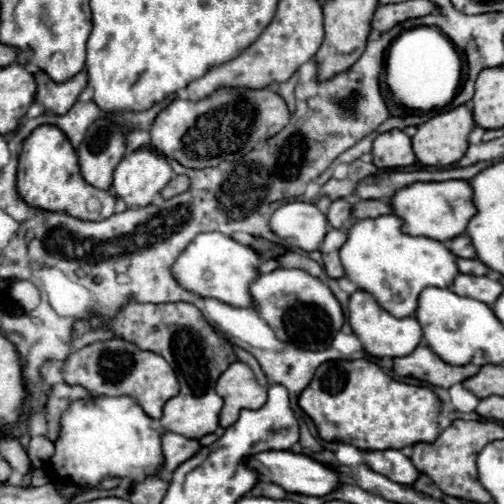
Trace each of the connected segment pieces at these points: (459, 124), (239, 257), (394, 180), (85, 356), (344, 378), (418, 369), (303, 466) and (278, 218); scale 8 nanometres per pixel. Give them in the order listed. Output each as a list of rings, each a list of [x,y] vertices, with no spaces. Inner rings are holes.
[[[460,105],[456,109],[450,109],[446,113],[438,113],[438,115],[430,117],[426,123],[422,123],[418,127],[416,135],[412,137],[412,147],[414,147],[416,159],[426,167],[450,167],[450,165],[454,165],[466,153],[468,133],[472,129],[474,129],[474,119],[472,119],[472,113],[466,105]]]
[[[214,231],[200,233],[176,259],[172,271],[184,289],[194,291],[200,297],[212,297],[232,307],[256,307],[256,301],[250,295],[250,283],[260,275],[260,265],[262,259],[252,247],[246,247],[232,237]]]
[[[480,161],[470,167],[452,167],[452,169],[438,169],[438,171],[378,171],[372,177],[360,181],[356,195],[362,199],[392,199],[396,191],[418,183],[418,181],[448,181],[448,179],[466,179],[470,181],[480,171],[490,167],[492,161]]]
[[[114,337],[112,341],[106,341],[106,343],[92,343],[74,351],[62,365],[62,375],[68,385],[82,385],[92,395],[98,395],[98,397],[128,395],[136,399],[138,405],[144,409],[144,413],[152,419],[160,419],[164,403],[178,393],[176,373],[164,361],[164,357],[152,351],[142,351],[120,337]]]
[[[368,359],[320,365],[312,383],[298,397],[298,405],[314,421],[324,441],[350,443],[362,451],[402,449],[420,441],[432,443],[438,437],[438,395],[428,387],[394,381]]]
[[[418,345],[410,355],[394,359],[394,373],[400,377],[416,377],[424,383],[450,389],[456,383],[478,373],[480,367],[468,363],[454,367],[444,363],[428,345]]]
[[[264,451],[254,457],[250,457],[248,465],[260,473],[262,479],[272,481],[280,487],[284,487],[290,493],[300,493],[300,495],[314,495],[314,497],[324,497],[340,487],[340,473],[326,465],[316,461],[308,453],[294,453],[294,451]]]
[[[292,201],[278,207],[270,219],[270,227],[292,247],[304,251],[316,251],[330,229],[326,215],[314,203],[306,201]]]

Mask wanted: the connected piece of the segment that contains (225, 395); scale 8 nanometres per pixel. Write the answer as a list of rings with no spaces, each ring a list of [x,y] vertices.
[[[236,361],[220,375],[216,393],[224,399],[220,425],[226,429],[238,419],[240,409],[260,409],[266,401],[268,389],[256,381],[252,369],[246,363]]]

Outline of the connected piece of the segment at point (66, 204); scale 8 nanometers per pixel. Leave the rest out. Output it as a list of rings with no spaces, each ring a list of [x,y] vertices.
[[[42,125],[34,129],[32,135],[24,141],[16,187],[20,199],[34,209],[66,213],[82,221],[104,221],[114,213],[116,197],[112,197],[108,191],[92,189],[92,185],[80,177],[74,147],[54,125]]]

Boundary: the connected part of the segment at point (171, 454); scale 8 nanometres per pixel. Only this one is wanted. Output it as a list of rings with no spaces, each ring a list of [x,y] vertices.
[[[164,433],[162,435],[162,473],[170,475],[180,463],[190,459],[200,449],[198,441],[188,441],[186,437],[180,437],[178,433]]]

